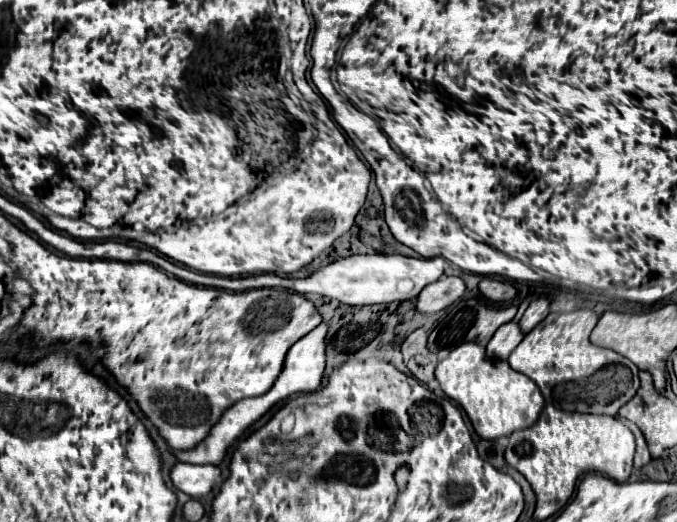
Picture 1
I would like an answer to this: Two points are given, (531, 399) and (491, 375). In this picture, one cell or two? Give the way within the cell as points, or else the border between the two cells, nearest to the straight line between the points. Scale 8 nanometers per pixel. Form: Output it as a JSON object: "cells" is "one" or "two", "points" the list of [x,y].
{"cells":"one","points":[[511,393]]}

